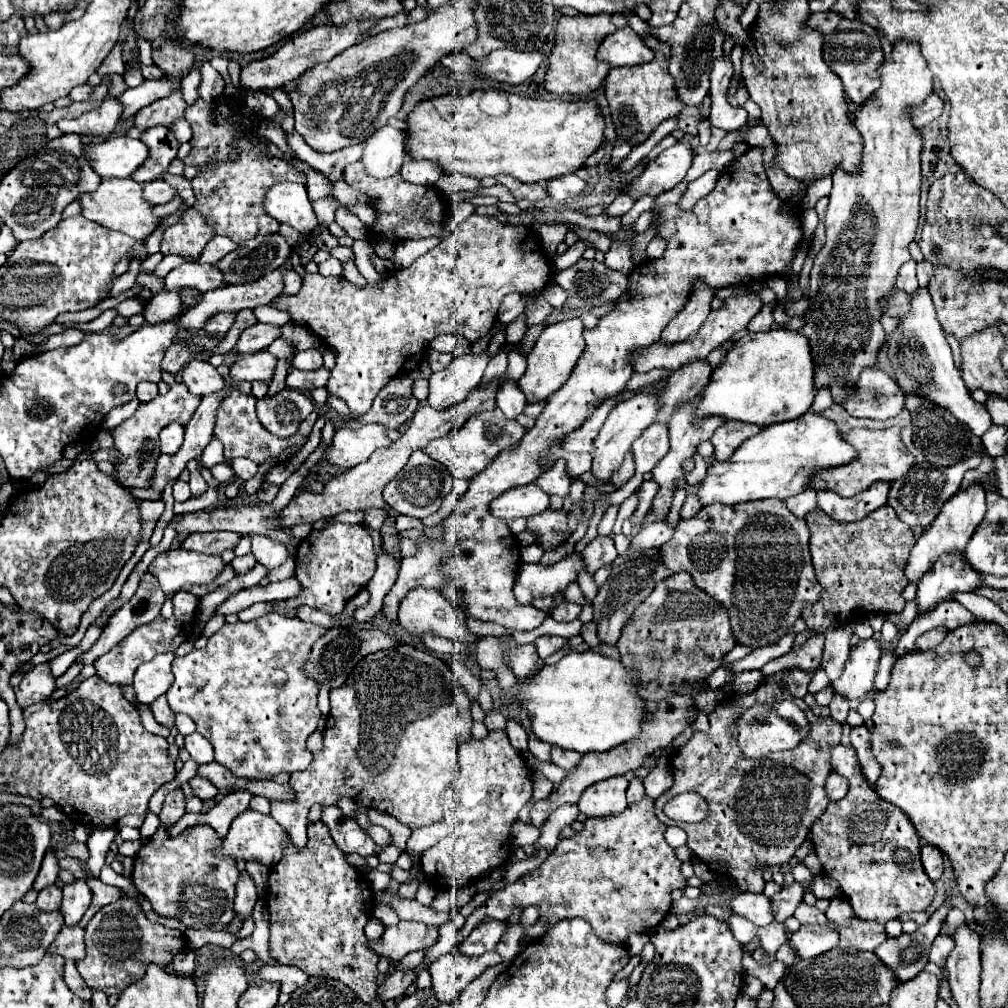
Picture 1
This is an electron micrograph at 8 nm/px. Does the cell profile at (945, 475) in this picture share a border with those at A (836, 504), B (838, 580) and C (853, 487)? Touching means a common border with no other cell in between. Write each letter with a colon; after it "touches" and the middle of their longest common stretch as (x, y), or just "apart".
A: touches (888, 492)
B: touches (899, 518)
C: touches (901, 477)

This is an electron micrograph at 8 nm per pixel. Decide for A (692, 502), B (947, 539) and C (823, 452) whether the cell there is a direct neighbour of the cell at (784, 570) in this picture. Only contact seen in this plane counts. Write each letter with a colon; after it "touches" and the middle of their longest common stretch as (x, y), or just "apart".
A: touches (692, 516)
B: apart
C: touches (743, 502)

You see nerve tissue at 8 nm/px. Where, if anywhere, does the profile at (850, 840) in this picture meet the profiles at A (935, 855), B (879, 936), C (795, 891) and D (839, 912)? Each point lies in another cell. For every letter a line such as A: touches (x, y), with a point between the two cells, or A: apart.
A: touches (922, 864)
B: touches (870, 920)
C: apart
D: touches (849, 904)

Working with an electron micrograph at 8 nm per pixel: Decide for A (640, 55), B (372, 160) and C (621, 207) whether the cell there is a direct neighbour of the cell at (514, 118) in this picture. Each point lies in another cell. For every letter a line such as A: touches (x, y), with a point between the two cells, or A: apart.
A: apart
B: touches (404, 144)
C: apart

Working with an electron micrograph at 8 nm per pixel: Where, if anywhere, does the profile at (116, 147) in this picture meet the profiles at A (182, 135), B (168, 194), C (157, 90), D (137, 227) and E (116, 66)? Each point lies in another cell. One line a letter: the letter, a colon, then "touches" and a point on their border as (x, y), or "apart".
A: apart
B: apart
C: apart
D: touches (115, 177)
E: apart

